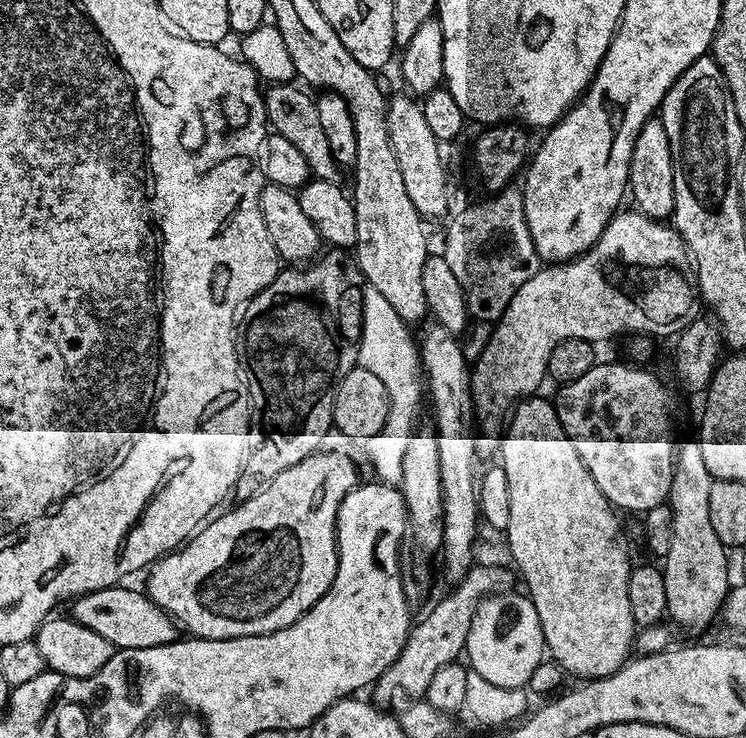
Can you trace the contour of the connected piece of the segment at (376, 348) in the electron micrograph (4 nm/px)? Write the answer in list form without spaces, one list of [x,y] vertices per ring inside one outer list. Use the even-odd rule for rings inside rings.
[[[365,287],[364,290],[364,321],[360,331],[358,345],[359,367],[370,370],[377,378],[382,378],[382,386],[386,386],[388,407],[393,413],[408,412],[422,396],[422,367],[414,336],[408,333],[409,325],[378,294],[378,290]]]

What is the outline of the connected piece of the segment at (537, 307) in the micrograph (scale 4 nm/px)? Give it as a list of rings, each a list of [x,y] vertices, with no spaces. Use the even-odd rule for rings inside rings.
[[[638,210],[624,211],[617,211],[613,215],[604,233],[581,256],[541,267],[534,278],[530,278],[530,282],[522,282],[518,294],[510,298],[506,310],[495,321],[493,328],[496,329],[492,337],[485,342],[480,357],[474,360],[470,368],[472,407],[477,421],[484,420],[485,426],[492,428],[496,420],[503,421],[521,400],[539,393],[540,383],[545,383],[548,375],[550,350],[554,350],[554,346],[566,338],[601,342],[611,336],[620,336],[624,331],[643,334],[648,338],[671,337],[677,325],[693,315],[694,272],[690,267],[688,245],[671,223],[651,220]]]

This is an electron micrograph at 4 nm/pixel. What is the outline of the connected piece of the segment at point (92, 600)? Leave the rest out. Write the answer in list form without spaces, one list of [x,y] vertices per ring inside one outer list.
[[[124,587],[103,588],[97,592],[88,592],[85,596],[75,597],[70,604],[71,619],[94,630],[94,634],[102,634],[102,638],[106,638],[106,642],[110,642],[116,650],[142,650],[146,646],[162,646],[174,642],[178,638],[176,621],[143,591],[135,592],[132,588]]]

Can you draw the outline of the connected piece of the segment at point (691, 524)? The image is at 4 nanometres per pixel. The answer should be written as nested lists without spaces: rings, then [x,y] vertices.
[[[681,439],[676,450],[674,478],[670,482],[670,494],[666,501],[674,514],[674,539],[670,554],[662,558],[662,571],[666,582],[667,619],[677,629],[689,628],[692,632],[700,632],[711,626],[712,619],[721,615],[724,599],[730,591],[730,552],[718,534],[714,534],[714,525],[710,523],[710,486],[713,479],[710,470],[706,470],[706,461],[702,459],[699,439]]]

